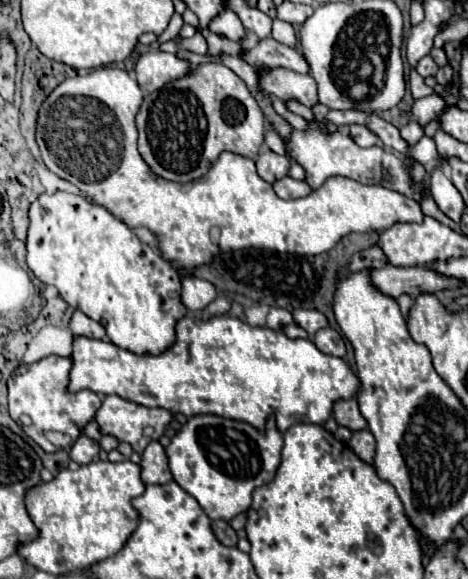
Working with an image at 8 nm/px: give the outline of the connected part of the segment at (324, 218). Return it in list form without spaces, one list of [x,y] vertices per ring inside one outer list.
[[[99,68],[85,76],[65,78],[49,96],[43,100],[35,126],[35,142],[39,146],[45,166],[59,178],[77,186],[89,202],[95,202],[107,208],[113,216],[123,220],[129,228],[149,228],[157,238],[159,254],[179,272],[181,278],[193,276],[197,266],[211,264],[215,256],[221,256],[231,250],[277,250],[299,256],[317,256],[331,250],[345,234],[349,232],[369,232],[385,230],[397,222],[421,222],[423,212],[419,202],[387,190],[379,184],[365,186],[345,176],[331,176],[323,188],[311,192],[305,198],[283,200],[275,194],[273,186],[259,178],[255,162],[233,154],[223,152],[211,170],[187,184],[175,184],[155,176],[137,150],[137,128],[135,114],[143,102],[143,92],[125,70],[119,68]]]

